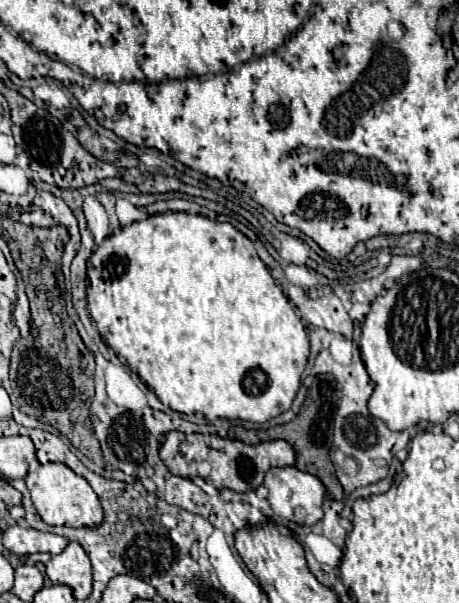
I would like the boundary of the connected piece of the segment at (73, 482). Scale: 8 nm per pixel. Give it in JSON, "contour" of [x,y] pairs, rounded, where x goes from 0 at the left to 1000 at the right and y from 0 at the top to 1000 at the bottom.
{"contour":[[[98,768],[59,788],[59,811],[89,861],[107,871],[142,874],[216,874],[224,867],[224,841],[198,804],[163,788],[137,768]]]}

